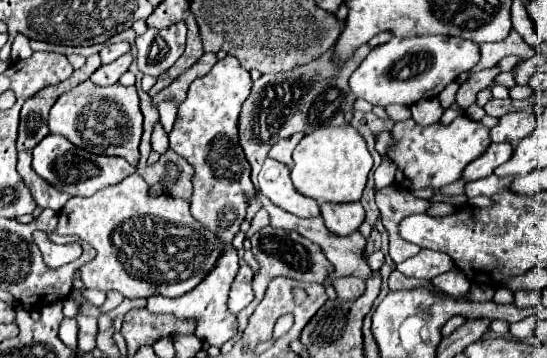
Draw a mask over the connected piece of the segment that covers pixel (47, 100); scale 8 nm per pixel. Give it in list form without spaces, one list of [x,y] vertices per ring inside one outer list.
[[[94,54],[86,60],[86,64],[80,70],[74,70],[74,74],[54,86],[48,86],[28,98],[20,110],[20,132],[18,132],[18,150],[32,150],[44,136],[48,136],[48,112],[54,106],[56,98],[80,82],[88,80],[92,72],[100,66],[100,56]]]

